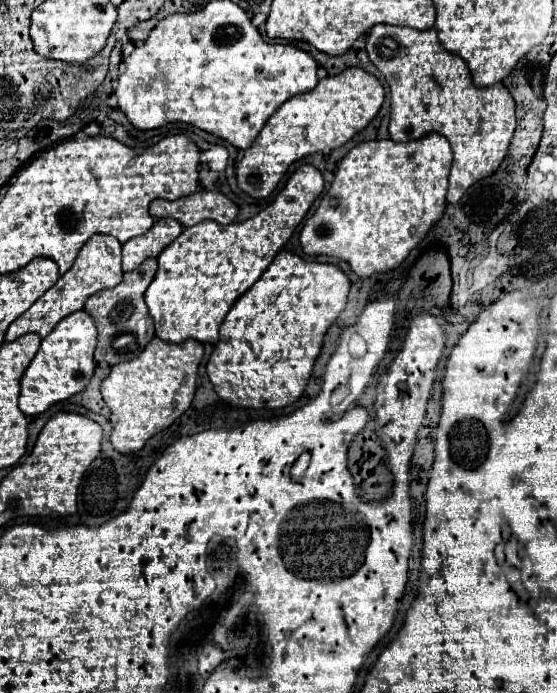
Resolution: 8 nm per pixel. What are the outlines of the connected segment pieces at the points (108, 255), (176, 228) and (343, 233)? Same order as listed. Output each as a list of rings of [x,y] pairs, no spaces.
[[[97,234],[91,236],[83,248],[77,254],[77,260],[73,262],[73,266],[55,282],[55,286],[51,286],[39,300],[33,302],[33,306],[23,312],[15,322],[11,322],[11,326],[5,332],[5,340],[11,342],[23,334],[35,332],[41,338],[47,336],[51,332],[51,328],[65,316],[69,316],[71,312],[77,312],[83,308],[85,300],[105,288],[113,288],[121,282],[123,278],[123,270],[121,270],[121,242],[109,234]]]
[[[161,218],[157,220],[147,234],[141,234],[133,240],[127,240],[123,244],[123,270],[131,272],[135,270],[145,258],[157,258],[159,252],[169,246],[179,234],[183,226],[173,218]]]
[[[427,134],[409,142],[371,140],[357,144],[341,162],[329,192],[321,198],[315,214],[303,224],[301,246],[305,254],[325,254],[349,262],[357,276],[387,272],[399,266],[407,254],[423,240],[427,230],[443,216],[447,176],[451,168],[451,148],[441,134]]]

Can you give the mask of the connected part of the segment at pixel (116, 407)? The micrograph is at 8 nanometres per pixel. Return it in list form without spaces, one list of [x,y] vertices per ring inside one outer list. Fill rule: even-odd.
[[[155,336],[137,358],[111,368],[109,376],[101,382],[101,394],[117,420],[111,434],[111,444],[117,452],[129,454],[141,450],[151,436],[169,428],[189,408],[201,358],[203,346],[199,340],[167,344]]]

